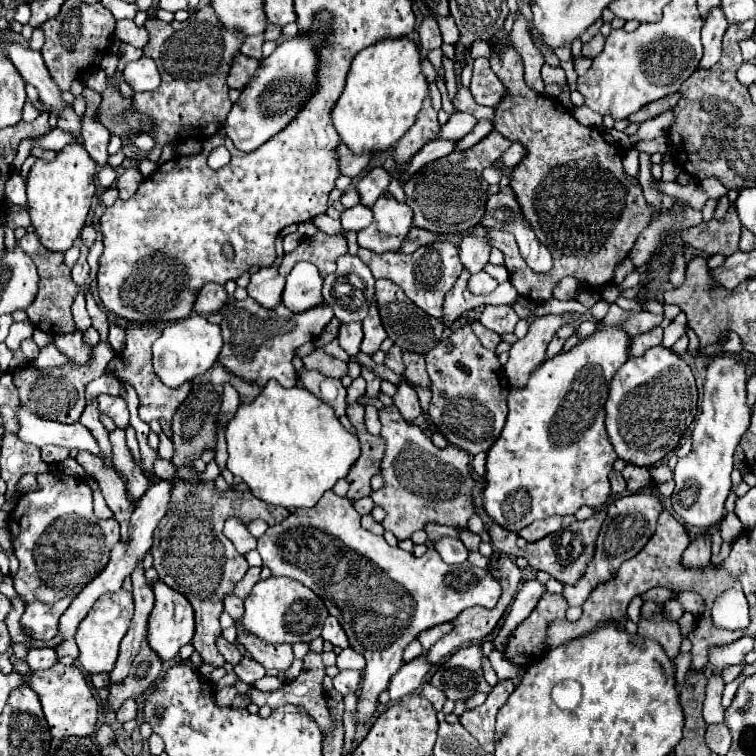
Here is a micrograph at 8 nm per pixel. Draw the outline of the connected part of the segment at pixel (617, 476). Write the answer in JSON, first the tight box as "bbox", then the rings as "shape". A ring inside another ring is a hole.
{"bbox":[609,470,625,494],"shape":[[[611,470],[611,472],[609,472],[609,482],[611,482],[613,494],[623,494],[623,492],[625,492],[625,480],[623,480],[621,472]]]}

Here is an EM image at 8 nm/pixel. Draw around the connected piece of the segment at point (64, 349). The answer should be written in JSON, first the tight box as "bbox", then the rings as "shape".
{"bbox":[53,330,91,364],"shape":[[[75,330],[73,334],[57,334],[57,336],[53,336],[53,344],[57,346],[57,350],[61,354],[71,358],[73,362],[85,364],[91,358],[91,348],[83,344],[81,336],[83,336],[83,332],[79,332],[79,330]]]}

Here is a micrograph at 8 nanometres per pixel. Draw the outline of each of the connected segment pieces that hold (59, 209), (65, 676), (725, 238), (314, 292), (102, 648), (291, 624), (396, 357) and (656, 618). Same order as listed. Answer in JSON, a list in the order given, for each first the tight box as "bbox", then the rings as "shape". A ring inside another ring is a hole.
[{"bbox":[27,142,97,252],"shape":[[[71,142],[57,152],[55,162],[37,160],[27,178],[27,202],[31,206],[31,222],[37,228],[39,240],[47,250],[65,252],[79,238],[85,226],[93,196],[95,196],[95,172],[97,164],[87,154],[81,142]]]},{"bbox":[29,662,97,738],"shape":[[[57,662],[49,670],[31,672],[29,686],[39,696],[45,720],[55,738],[67,738],[67,736],[85,738],[85,736],[91,736],[97,732],[97,702],[91,694],[87,676],[83,674],[83,670],[79,666],[75,666],[75,664],[65,666],[65,664]]]},{"bbox":[681,212,741,256],"shape":[[[727,212],[723,220],[703,222],[695,228],[683,230],[681,238],[685,244],[705,252],[707,256],[713,256],[713,254],[729,256],[739,250],[739,234],[741,234],[741,224],[737,214]]]},{"bbox":[283,262,325,312],"shape":[[[297,262],[287,276],[287,286],[283,290],[283,304],[291,312],[305,312],[313,306],[325,304],[323,294],[323,278],[319,270],[311,262]]]},{"bbox":[75,588,133,674],"shape":[[[123,588],[113,594],[103,594],[93,604],[89,614],[81,620],[77,634],[75,634],[75,642],[79,648],[79,664],[83,666],[83,670],[87,674],[101,674],[101,672],[113,670],[113,662],[117,660],[119,642],[129,630],[131,616],[133,616],[133,596],[131,596],[131,592],[127,592]]]},{"bbox":[241,576,329,644],"shape":[[[271,576],[255,584],[253,592],[245,598],[245,616],[241,618],[241,628],[249,630],[257,638],[277,644],[277,642],[311,642],[321,636],[321,626],[329,616],[321,598],[303,586],[301,582],[285,576]]]},{"bbox":[385,344,403,374],"shape":[[[393,344],[385,354],[385,366],[391,368],[395,374],[403,374],[403,362],[401,362],[401,348]]]},{"bbox":[637,612,683,658],"shape":[[[657,612],[651,618],[641,616],[637,626],[639,626],[639,636],[657,640],[665,648],[669,658],[675,658],[679,654],[679,646],[681,646],[683,636],[679,632],[677,622],[669,622],[661,612]]]}]

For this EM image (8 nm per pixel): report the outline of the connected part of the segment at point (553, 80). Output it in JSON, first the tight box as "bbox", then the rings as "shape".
{"bbox":[541,64,565,84],"shape":[[[545,64],[543,70],[541,70],[541,76],[543,76],[545,84],[565,84],[563,68],[553,68],[553,66]]]}

